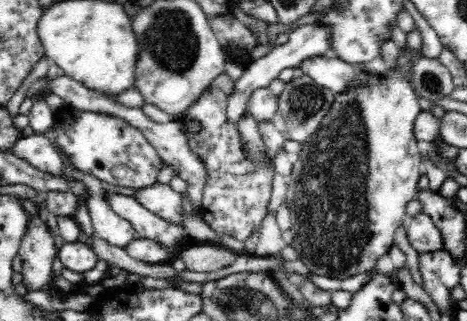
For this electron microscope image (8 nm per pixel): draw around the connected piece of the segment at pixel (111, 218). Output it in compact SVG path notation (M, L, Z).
M76 168L74 176L87 188L89 215L93 220L95 235L104 239L109 245L119 248L127 247L138 236L138 233L130 221L119 217L107 204L105 183Z

